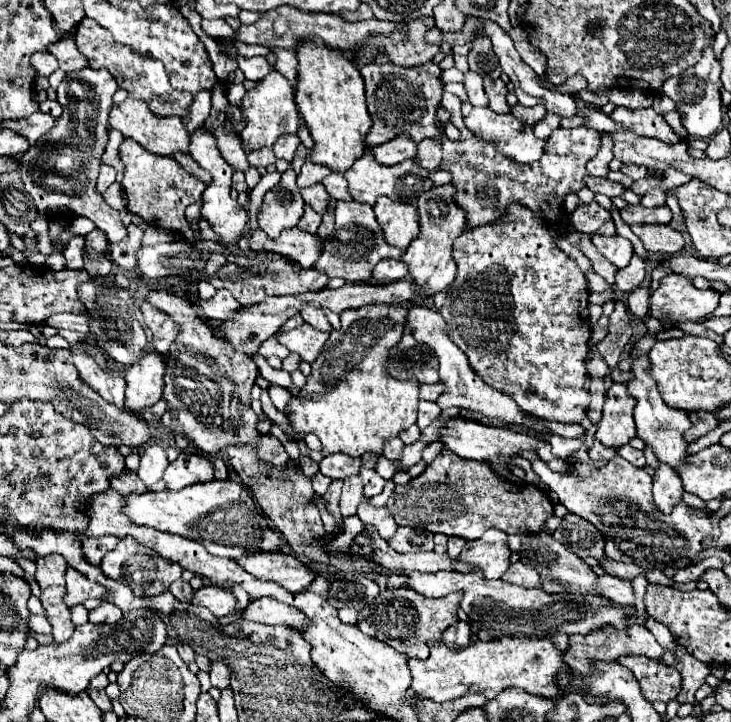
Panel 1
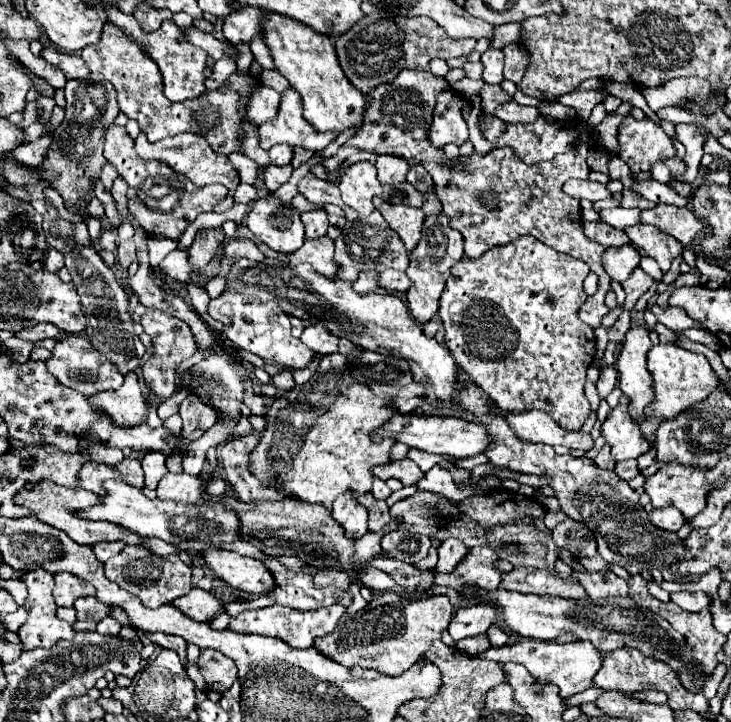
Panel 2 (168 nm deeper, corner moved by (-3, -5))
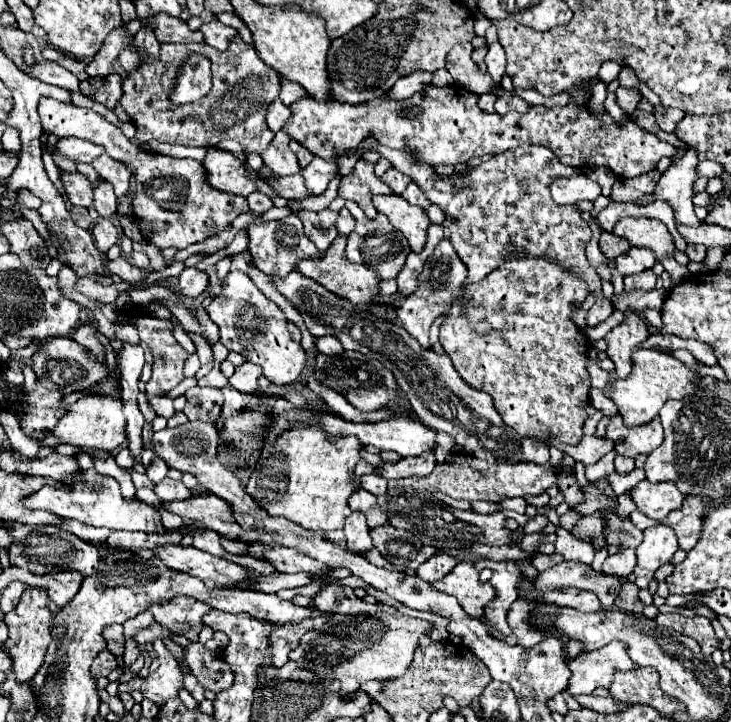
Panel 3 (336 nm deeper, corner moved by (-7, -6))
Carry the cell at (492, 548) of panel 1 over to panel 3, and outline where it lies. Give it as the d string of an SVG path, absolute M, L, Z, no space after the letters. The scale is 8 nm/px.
M459 562L445 578L437 580L433 586L445 594L455 596L463 610L473 618L481 618L485 604L497 594L489 582L479 580L479 572L475 570L473 562Z

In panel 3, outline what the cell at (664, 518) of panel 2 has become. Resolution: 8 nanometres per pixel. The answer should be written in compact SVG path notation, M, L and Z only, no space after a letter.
M659 524L645 530L643 542L637 546L637 566L635 566L635 584L639 588L647 588L655 570L669 562L677 552L677 534L671 526Z

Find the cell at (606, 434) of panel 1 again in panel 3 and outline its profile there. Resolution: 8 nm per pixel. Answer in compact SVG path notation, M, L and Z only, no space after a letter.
M615 414L607 426L607 436L615 442L615 450L621 456L635 458L639 454L649 454L663 442L661 420L653 418L649 424L641 426L625 426L621 414Z

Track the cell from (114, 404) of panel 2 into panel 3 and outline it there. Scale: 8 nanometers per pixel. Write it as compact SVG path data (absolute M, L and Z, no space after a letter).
M87 394L69 408L65 418L61 418L61 422L49 432L49 438L45 438L45 444L55 446L59 442L65 442L71 446L95 446L95 448L115 452L123 442L127 442L125 426L127 426L127 420L123 416L121 394L113 394L113 396Z

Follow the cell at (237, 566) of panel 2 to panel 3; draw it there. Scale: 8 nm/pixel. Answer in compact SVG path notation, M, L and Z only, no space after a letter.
M165 544L165 546L157 548L157 556L167 566L173 566L173 570L187 572L201 580L209 578L221 588L239 588L249 582L247 568L243 568L231 560L213 556L209 552L197 550L193 546Z

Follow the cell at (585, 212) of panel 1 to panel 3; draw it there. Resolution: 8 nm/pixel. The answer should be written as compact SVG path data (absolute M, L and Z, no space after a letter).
M601 232L601 240L599 240L599 248L601 252L607 256L607 258L617 258L621 256L623 252L627 252L631 248L631 244L625 240L625 238L619 238L617 234L613 232Z

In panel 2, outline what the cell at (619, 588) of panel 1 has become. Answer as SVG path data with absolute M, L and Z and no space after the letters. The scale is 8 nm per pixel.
M577 571L577 575L573 575L587 591L587 597L593 601L601 601L601 599L609 599L609 597L627 597L627 581L617 577L611 571Z

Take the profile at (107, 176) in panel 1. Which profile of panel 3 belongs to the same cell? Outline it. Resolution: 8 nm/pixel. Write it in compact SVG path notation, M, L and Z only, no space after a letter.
M101 154L97 160L93 160L93 168L95 168L105 180L109 180L109 182L115 186L115 194L117 194L117 196L123 196L123 194L129 190L131 172L127 170L125 164L113 160L113 158L107 156L107 154Z

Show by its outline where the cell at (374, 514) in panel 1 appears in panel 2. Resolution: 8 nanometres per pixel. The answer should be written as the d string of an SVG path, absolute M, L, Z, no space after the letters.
M371 493L359 495L357 501L369 511L369 531L377 533L389 525L389 505L385 501L377 501Z

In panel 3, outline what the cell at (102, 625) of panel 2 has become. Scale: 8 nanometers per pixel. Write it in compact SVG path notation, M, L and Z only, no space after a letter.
M109 624L103 630L103 636L107 640L107 650L115 656L125 654L125 638L123 638L123 626L121 624Z

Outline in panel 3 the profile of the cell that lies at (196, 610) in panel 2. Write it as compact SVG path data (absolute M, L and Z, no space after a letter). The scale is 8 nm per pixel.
M177 596L177 598L171 598L169 602L151 606L149 610L161 626L169 628L175 634L183 634L189 640L195 640L195 636L203 628L203 616L211 608L205 606L205 602Z

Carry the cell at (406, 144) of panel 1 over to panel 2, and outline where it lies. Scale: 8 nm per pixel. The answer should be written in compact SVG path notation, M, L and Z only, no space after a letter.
M381 155L377 157L377 177L381 183L403 183L405 175L409 171L409 163L401 157L393 155Z

